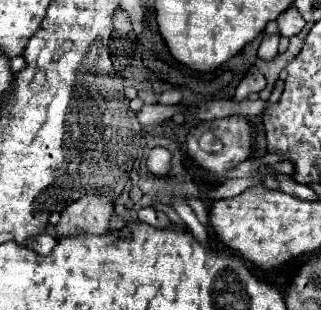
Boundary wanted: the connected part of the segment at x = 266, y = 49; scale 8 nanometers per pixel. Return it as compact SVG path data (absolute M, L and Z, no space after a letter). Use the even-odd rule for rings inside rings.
M264 34L264 38L260 43L260 48L258 48L258 56L260 58L274 58L278 54L278 42L280 42L280 34Z

